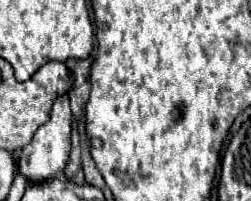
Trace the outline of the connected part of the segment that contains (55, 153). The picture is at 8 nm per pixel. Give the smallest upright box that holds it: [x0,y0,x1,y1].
[18,93,72,181]

